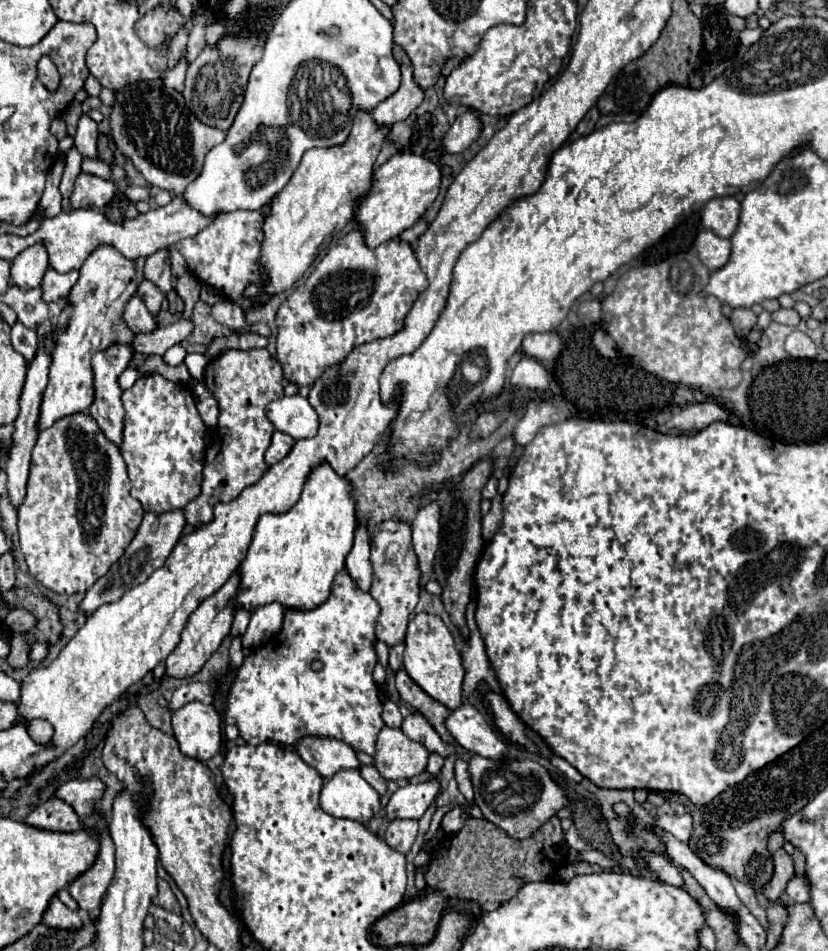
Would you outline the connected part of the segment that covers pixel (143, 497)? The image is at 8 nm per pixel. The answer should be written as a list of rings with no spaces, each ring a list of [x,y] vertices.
[[[146,375],[140,377],[132,389],[124,391],[122,403],[126,417],[120,451],[132,481],[132,497],[142,503],[144,511],[152,513],[186,507],[200,493],[206,431],[196,411],[192,391],[162,375]]]

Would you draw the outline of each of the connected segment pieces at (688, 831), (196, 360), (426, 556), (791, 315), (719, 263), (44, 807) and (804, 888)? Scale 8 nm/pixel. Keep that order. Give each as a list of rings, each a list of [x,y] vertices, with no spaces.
[[[686,813],[686,815],[680,815],[680,817],[670,817],[670,815],[662,815],[656,819],[656,825],[670,831],[676,839],[680,841],[688,841],[690,835],[692,835],[692,817]]]
[[[190,353],[190,355],[186,355],[186,367],[188,367],[188,371],[190,371],[190,375],[194,377],[194,379],[198,379],[198,381],[202,381],[204,379],[204,369],[208,367],[208,363],[210,363],[210,359],[206,357],[206,355],[198,355],[198,353]]]
[[[430,503],[418,511],[412,521],[412,543],[422,577],[430,579],[434,575],[436,551],[440,545],[440,509],[436,503]]]
[[[778,309],[772,313],[772,319],[778,323],[784,323],[784,325],[790,325],[790,327],[796,327],[802,321],[794,309]]]
[[[700,231],[694,245],[696,245],[700,261],[710,271],[722,269],[728,263],[728,257],[730,257],[730,251],[732,251],[732,245],[730,245],[728,239],[722,239],[722,237],[718,237],[710,231]]]
[[[52,797],[46,803],[38,805],[26,817],[26,821],[30,825],[36,825],[40,829],[50,829],[50,831],[78,831],[78,829],[82,829],[80,817],[72,809],[72,805],[68,805],[66,801],[62,801],[58,797]]]
[[[794,877],[788,887],[786,887],[788,897],[794,903],[808,903],[810,901],[810,891],[808,891],[808,879],[806,877]]]

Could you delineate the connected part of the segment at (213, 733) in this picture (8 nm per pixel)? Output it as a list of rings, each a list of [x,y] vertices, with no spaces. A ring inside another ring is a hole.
[[[192,701],[172,715],[172,729],[180,751],[192,759],[208,761],[222,745],[220,715],[214,707]]]

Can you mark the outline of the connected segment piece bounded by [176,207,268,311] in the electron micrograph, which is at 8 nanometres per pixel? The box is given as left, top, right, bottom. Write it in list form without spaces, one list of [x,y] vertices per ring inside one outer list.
[[[268,207],[260,211],[232,211],[220,213],[212,225],[204,227],[196,237],[184,239],[176,243],[176,249],[188,263],[188,271],[204,283],[226,295],[230,301],[238,303],[242,309],[250,309],[250,303],[242,299],[244,287],[256,279],[258,267],[256,261],[260,257],[260,241],[262,241],[262,223]]]

